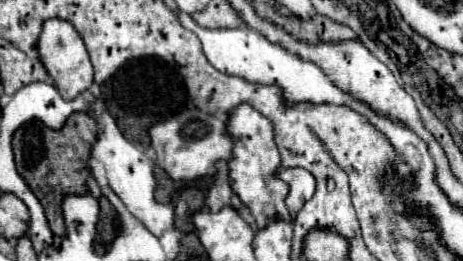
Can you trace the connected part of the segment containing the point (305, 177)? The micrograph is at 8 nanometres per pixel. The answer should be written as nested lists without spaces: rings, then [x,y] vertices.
[[[304,168],[278,170],[278,178],[282,178],[290,186],[290,192],[286,196],[286,206],[290,210],[290,216],[294,218],[298,214],[298,210],[304,206],[304,202],[312,198],[312,194],[316,190],[316,180]]]

